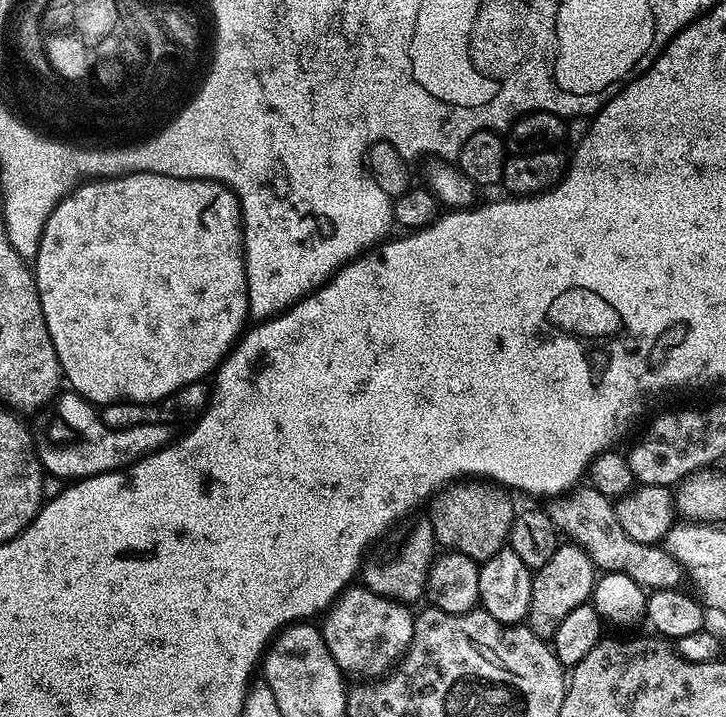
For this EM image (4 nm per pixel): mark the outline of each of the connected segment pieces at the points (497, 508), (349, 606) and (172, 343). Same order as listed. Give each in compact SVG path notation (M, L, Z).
M456 482L441 491L431 501L430 519L437 545L457 556L483 562L509 543L513 522L518 513L512 505L513 497L503 487L488 482Z
M349 586L323 617L322 631L326 646L341 672L349 677L380 678L408 651L413 619L413 613L405 605L374 594L366 587Z
M128 172L123 175L112 176L109 180L106 180L107 178L92 178L87 182L77 183L72 191L54 206L54 210L50 214L46 226L40 232L38 254L34 257L36 289L40 295L42 314L46 318L46 326L50 330L50 338L54 342L54 350L58 354L58 362L60 363L63 379L71 391L77 392L79 396L83 396L93 406L113 404L119 400L129 400L135 404L150 404L157 400L168 400L182 386L203 381L205 379L203 376L211 377L216 369L219 368L221 360L232 351L233 344L236 343L242 329L245 327L244 319L249 319L250 316L248 311L246 266L244 265L244 229L240 218L240 203L237 202L236 195L224 184L218 184L214 180L184 180L182 178L167 176L166 174L154 174L153 172Z

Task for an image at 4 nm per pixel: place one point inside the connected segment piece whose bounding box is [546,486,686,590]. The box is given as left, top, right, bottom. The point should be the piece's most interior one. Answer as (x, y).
(589, 518)

